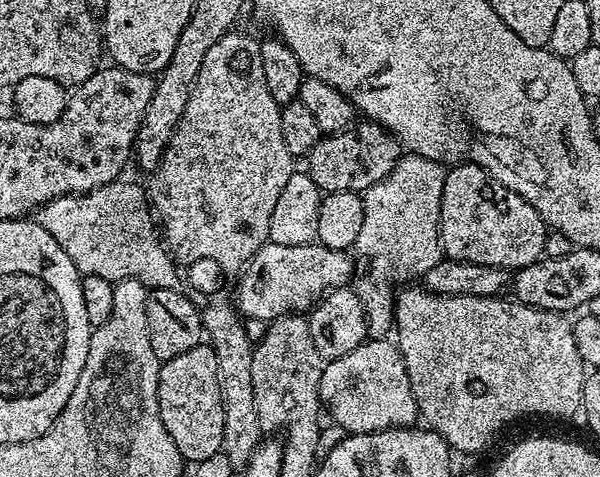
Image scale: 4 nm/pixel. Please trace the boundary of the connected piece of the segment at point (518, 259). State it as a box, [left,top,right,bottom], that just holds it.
[441,162,545,272]

